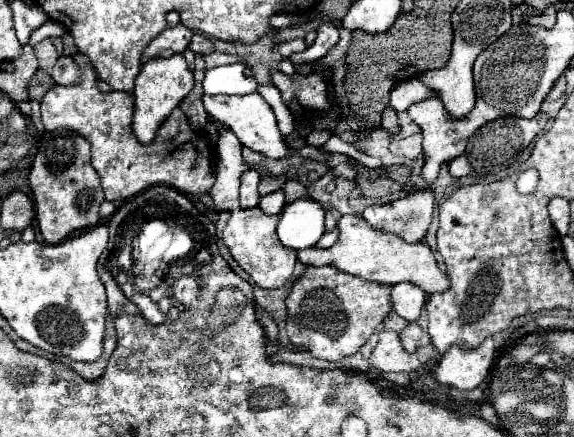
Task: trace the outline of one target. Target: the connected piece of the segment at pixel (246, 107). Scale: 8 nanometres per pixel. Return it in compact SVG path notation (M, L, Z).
M204 94L203 104L207 113L214 120L218 120L220 124L226 124L234 130L234 134L238 136L238 140L244 146L248 146L260 154L266 154L270 158L284 158L286 156L286 144L284 144L284 138L276 126L276 116L260 94L248 94L248 96Z

